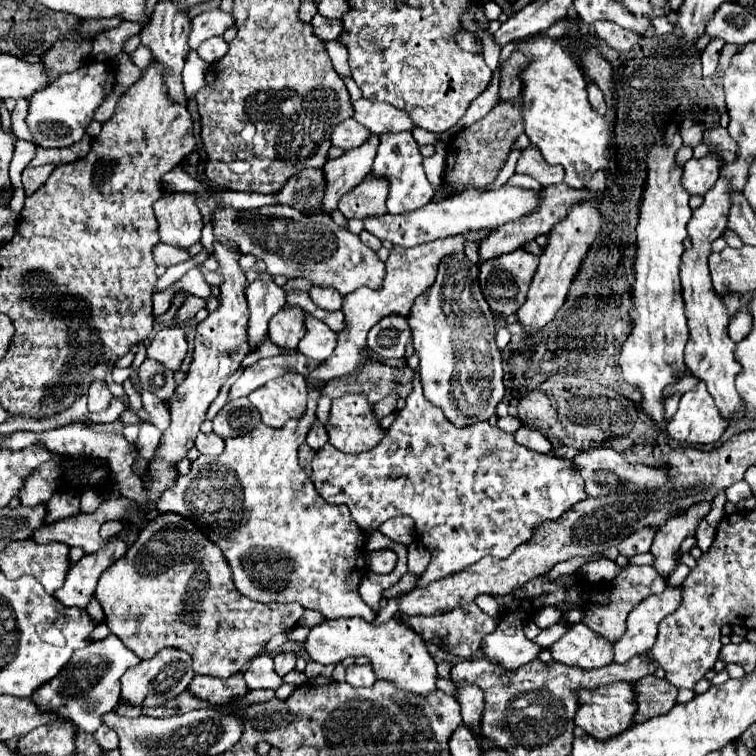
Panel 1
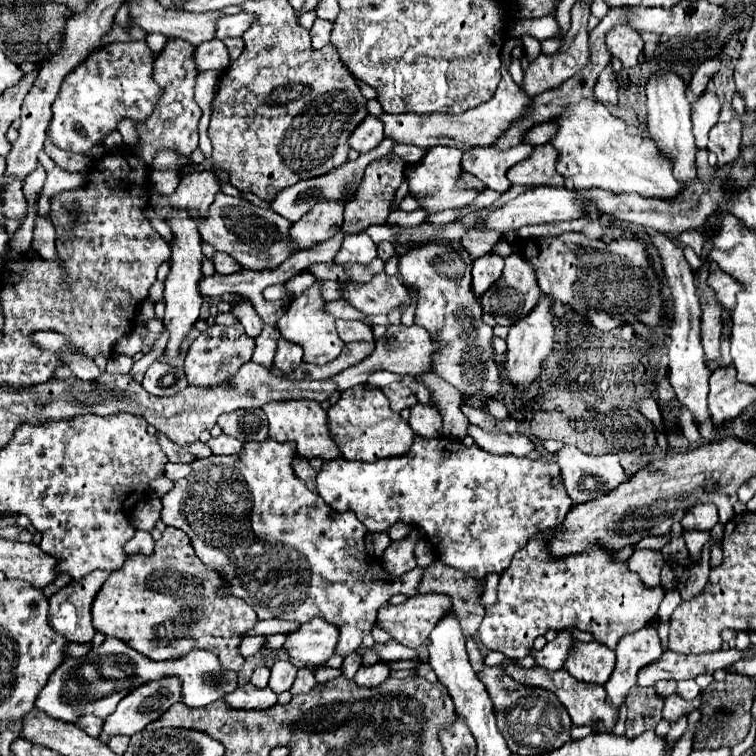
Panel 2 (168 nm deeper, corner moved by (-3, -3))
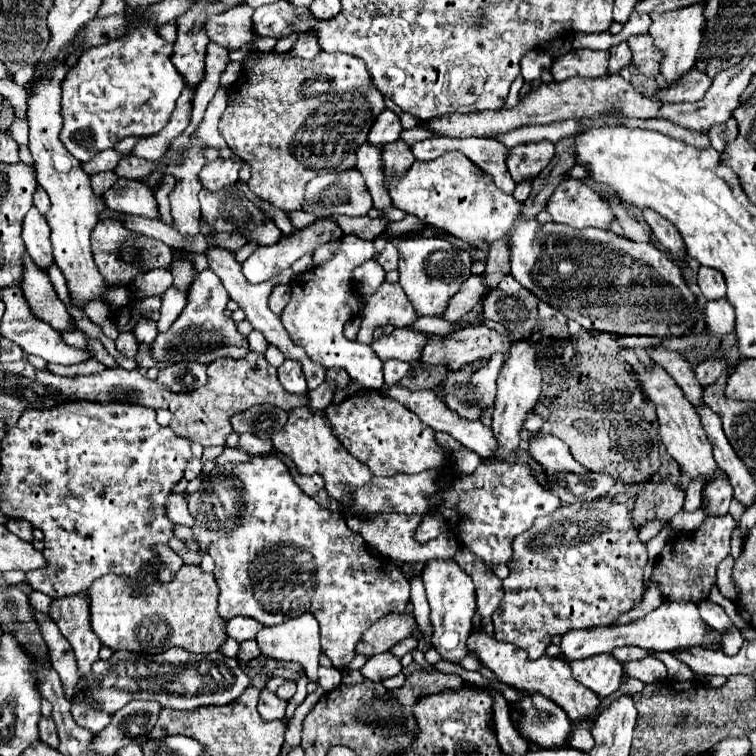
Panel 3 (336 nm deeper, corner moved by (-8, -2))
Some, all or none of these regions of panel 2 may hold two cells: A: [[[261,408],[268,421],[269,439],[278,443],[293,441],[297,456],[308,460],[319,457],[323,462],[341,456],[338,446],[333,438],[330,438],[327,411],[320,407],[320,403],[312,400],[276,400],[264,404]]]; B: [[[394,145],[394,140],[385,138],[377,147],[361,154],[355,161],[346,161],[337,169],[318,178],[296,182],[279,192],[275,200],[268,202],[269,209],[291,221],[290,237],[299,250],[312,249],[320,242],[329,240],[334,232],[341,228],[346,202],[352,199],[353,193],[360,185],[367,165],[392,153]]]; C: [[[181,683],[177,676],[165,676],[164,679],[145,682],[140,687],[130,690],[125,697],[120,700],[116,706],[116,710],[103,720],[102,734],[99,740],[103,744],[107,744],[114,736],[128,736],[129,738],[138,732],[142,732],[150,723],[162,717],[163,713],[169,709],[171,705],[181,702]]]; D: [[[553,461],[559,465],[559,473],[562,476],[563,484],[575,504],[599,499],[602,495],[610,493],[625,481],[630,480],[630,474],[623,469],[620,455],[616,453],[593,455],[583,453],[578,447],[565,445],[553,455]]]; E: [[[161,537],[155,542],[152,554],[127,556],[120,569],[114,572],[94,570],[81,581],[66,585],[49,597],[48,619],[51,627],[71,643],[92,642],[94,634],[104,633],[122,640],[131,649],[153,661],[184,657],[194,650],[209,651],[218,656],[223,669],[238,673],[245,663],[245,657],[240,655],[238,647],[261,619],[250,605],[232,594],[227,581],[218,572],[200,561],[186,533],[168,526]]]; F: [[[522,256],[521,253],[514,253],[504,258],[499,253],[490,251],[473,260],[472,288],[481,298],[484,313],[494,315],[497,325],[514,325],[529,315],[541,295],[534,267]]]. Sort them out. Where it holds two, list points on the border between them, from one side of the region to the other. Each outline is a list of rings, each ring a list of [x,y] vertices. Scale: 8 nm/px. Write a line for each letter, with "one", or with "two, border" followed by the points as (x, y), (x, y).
A: one
B: two, border (346, 201), (342, 197), (319, 199), (299, 219), (291, 223)
C: one
D: one
E: two, border (111, 572), (97, 591), (91, 604), (91, 624), (96, 632)
F: two, border (505, 258), (499, 277), (479, 296)

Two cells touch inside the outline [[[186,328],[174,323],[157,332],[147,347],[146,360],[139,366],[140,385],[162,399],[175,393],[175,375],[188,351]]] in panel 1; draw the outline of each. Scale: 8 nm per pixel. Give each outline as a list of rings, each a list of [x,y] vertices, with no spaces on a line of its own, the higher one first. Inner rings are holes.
[[[174,323],[157,332],[147,347],[147,357],[161,362],[167,369],[177,371],[188,351],[186,328]]]
[[[146,358],[139,366],[140,385],[162,399],[171,399],[175,393],[176,371],[167,369],[161,362]]]

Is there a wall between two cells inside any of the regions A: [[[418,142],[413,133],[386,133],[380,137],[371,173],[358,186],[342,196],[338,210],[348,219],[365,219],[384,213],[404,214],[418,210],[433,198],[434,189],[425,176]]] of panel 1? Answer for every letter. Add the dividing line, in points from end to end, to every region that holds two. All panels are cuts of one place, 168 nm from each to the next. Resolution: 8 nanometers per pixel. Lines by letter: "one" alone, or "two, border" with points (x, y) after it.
A: two, border (370, 173), (384, 177), (387, 180), (386, 212)

